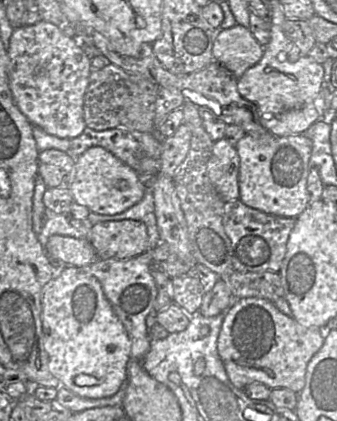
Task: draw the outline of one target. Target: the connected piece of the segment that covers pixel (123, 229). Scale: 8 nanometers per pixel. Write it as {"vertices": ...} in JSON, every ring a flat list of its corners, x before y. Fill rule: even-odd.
{"vertices":[[132,219,94,224,89,241,99,259,130,259,149,249,146,225]]}

